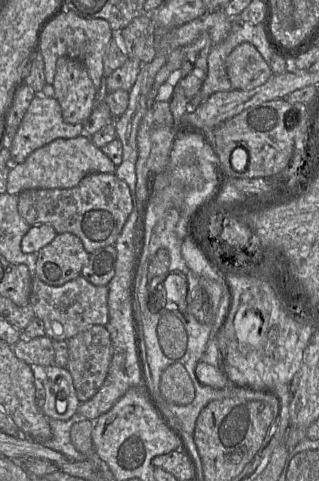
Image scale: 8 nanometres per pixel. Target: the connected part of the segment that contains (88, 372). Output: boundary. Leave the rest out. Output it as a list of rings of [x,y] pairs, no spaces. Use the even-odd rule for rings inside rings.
[[[94,325],[68,340],[68,362],[70,372],[80,402],[91,399],[103,385],[112,358],[110,333],[105,325]]]

